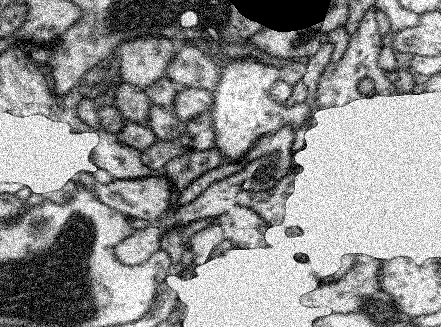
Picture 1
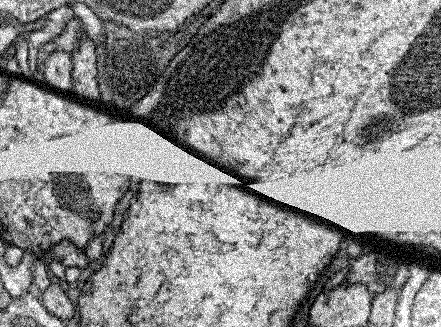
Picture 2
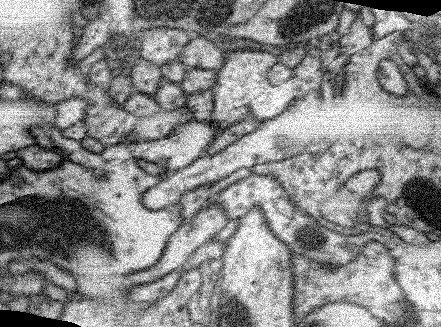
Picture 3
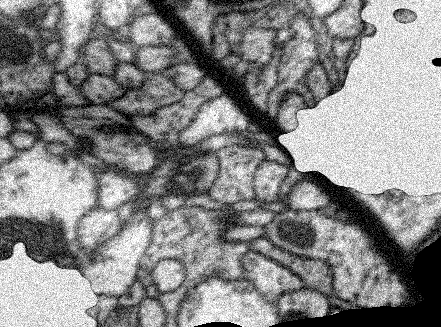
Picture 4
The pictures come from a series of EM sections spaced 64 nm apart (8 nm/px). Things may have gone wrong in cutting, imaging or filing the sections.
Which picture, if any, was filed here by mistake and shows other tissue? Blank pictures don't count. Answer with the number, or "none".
2

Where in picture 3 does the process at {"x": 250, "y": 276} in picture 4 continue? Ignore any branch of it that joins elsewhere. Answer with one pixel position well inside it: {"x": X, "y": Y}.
{"x": 368, "y": 282}

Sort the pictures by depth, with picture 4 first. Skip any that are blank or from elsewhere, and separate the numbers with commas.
4, 1, 3

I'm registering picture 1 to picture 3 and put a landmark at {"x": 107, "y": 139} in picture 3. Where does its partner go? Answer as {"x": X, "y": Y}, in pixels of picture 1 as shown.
{"x": 116, "y": 172}

